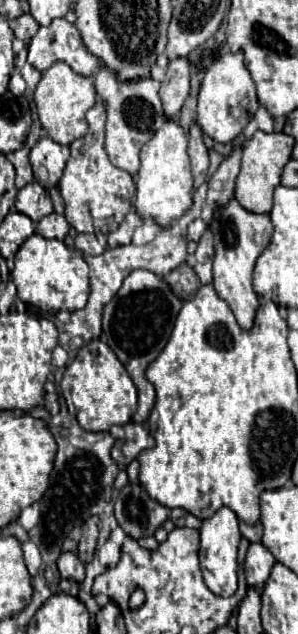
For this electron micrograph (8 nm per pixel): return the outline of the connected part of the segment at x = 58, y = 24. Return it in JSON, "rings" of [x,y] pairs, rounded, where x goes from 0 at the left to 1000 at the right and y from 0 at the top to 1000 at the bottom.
{"rings":[[[185,30],[171,39],[131,43],[97,68],[91,96],[124,112],[164,109],[185,96],[218,96],[265,118],[305,118],[332,99],[332,93],[285,77],[258,43],[218,30]]]}

